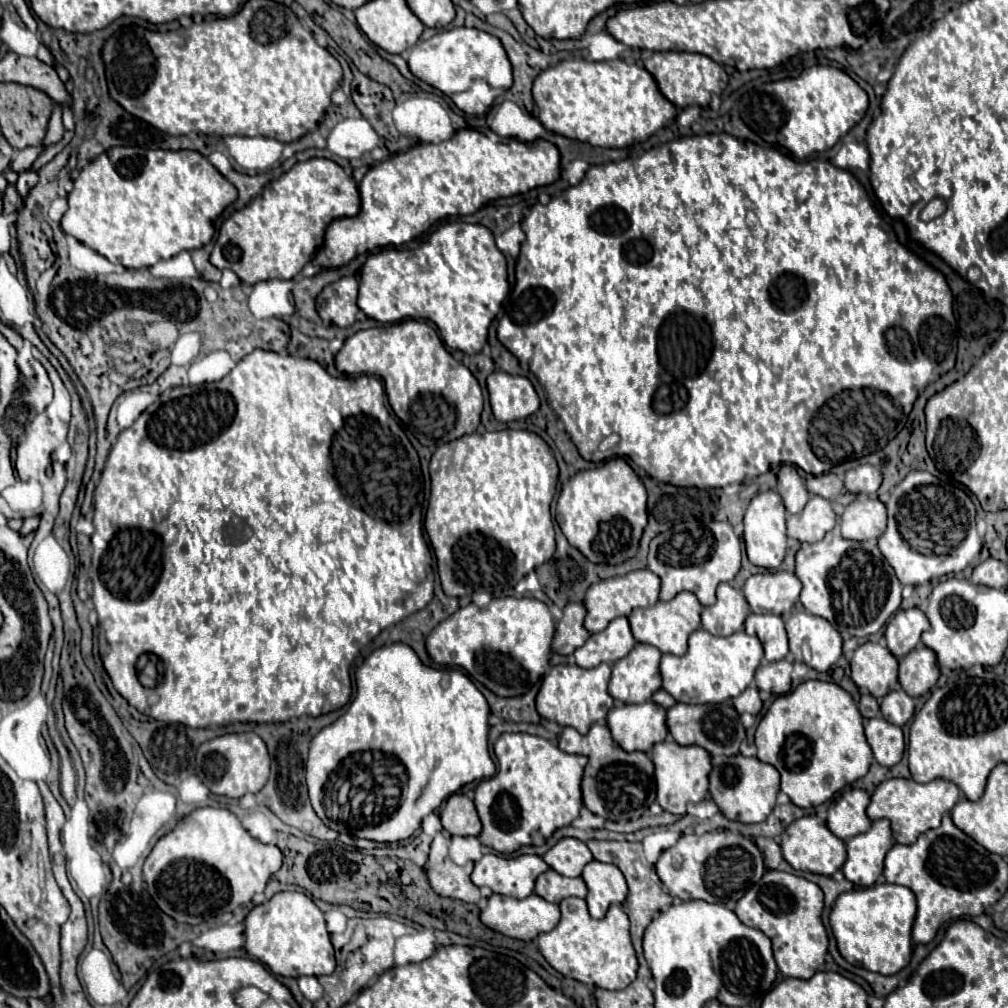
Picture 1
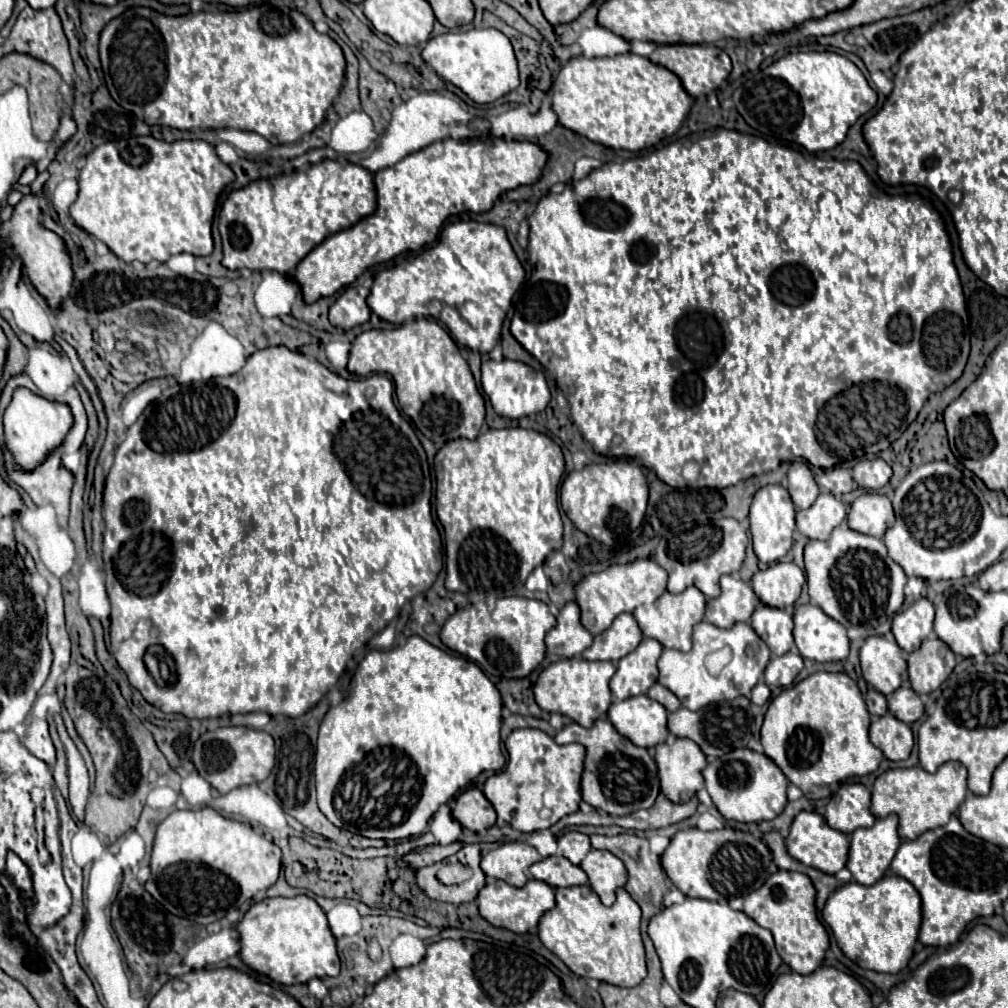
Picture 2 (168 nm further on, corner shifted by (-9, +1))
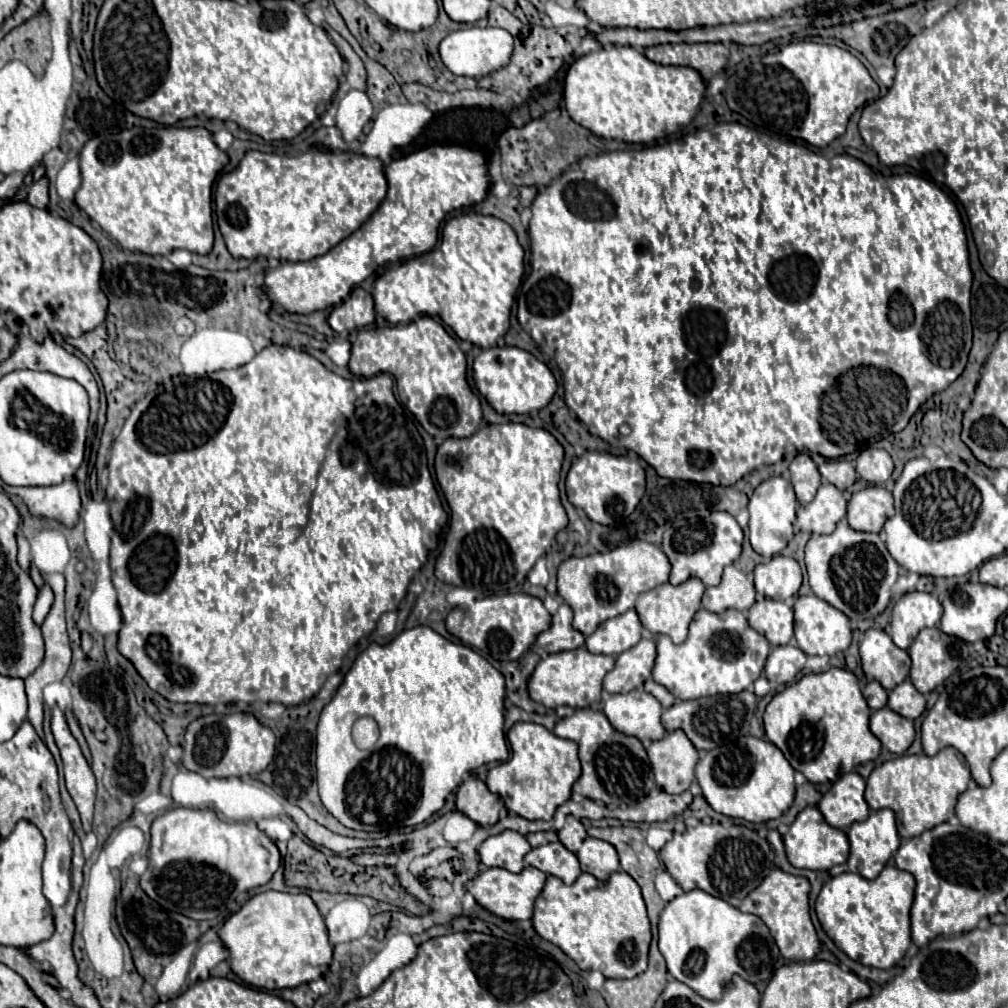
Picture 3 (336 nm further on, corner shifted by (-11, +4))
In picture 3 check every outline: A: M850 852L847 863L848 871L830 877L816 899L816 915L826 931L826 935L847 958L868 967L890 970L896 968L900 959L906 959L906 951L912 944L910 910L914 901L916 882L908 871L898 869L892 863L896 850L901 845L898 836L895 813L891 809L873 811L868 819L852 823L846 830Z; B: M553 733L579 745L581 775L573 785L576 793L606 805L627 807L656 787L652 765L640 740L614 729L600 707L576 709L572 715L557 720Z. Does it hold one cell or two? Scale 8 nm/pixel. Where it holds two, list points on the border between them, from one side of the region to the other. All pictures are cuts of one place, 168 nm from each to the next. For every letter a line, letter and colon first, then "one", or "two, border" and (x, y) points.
A: two, border (891, 862), (871, 879), (848, 870)
B: one

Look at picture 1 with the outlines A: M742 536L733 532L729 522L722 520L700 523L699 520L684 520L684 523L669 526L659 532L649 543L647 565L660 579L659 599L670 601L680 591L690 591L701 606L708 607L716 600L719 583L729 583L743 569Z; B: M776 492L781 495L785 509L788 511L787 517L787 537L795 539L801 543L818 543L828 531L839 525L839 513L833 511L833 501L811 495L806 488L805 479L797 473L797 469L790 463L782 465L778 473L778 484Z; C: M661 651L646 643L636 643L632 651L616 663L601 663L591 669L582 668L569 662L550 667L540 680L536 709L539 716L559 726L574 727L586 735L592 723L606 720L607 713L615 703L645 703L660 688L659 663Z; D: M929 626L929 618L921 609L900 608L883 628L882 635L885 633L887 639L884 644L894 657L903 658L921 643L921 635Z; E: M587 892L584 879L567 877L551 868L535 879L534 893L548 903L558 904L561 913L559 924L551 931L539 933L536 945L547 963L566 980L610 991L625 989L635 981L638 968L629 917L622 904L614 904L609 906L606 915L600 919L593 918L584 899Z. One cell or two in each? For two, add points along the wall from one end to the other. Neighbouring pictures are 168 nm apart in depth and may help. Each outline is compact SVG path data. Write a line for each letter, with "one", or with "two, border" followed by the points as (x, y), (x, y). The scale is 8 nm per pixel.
A: one
B: two, border (811, 495), (801, 510), (789, 514)
C: two, border (612, 666), (607, 684), (607, 692), (615, 702)
D: one
E: two, border (583, 898), (579, 896), (566, 896), (558, 904)

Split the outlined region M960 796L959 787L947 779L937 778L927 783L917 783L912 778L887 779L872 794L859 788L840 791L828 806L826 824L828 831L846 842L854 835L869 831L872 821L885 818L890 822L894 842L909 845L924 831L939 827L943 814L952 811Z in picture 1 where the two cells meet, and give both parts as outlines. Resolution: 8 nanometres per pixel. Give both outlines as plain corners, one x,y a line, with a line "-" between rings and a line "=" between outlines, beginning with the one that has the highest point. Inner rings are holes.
897,777
884,780
875,787
870,794
866,812
871,821
888,819
894,842
909,845
924,831
939,827
943,814
952,811
960,796
959,787
947,779
937,778
927,783
917,783
912,778
=
852,788
840,791
827,809
828,831
846,842
854,835
869,831
872,825
867,816
870,794
864,789

